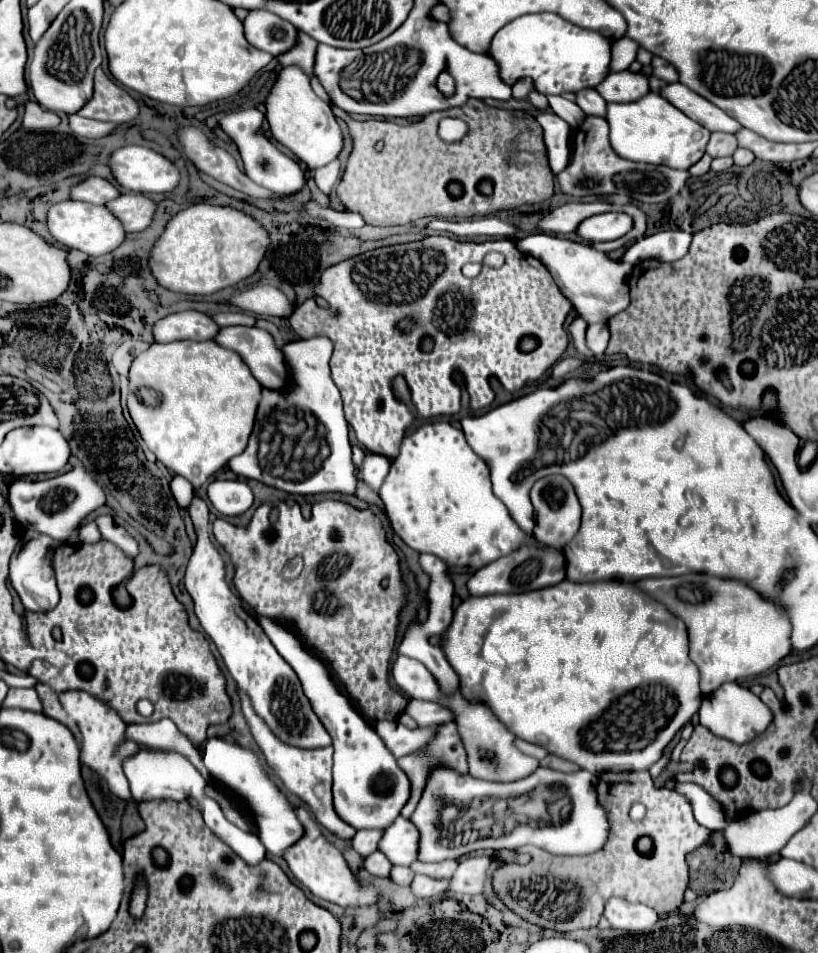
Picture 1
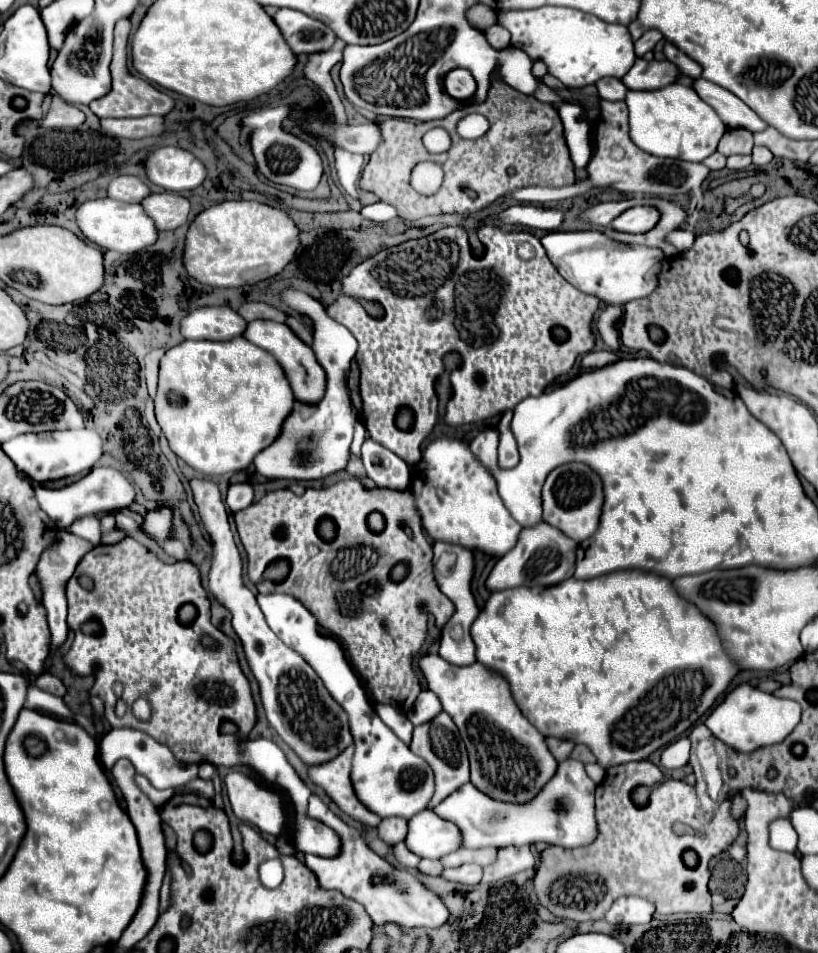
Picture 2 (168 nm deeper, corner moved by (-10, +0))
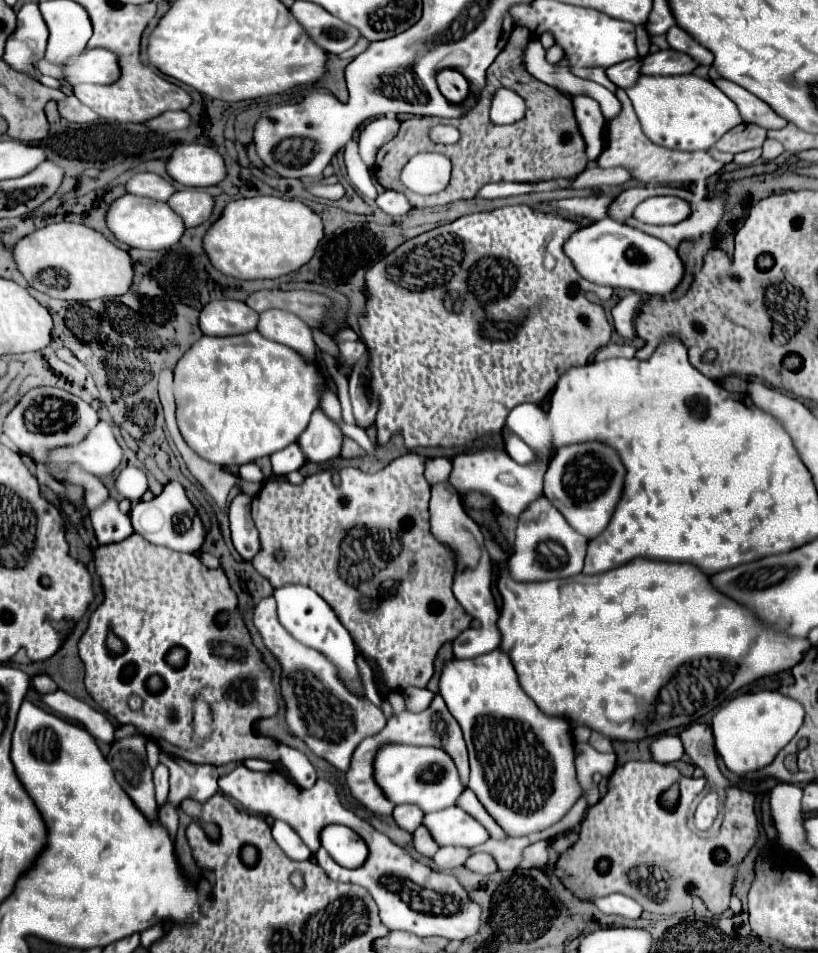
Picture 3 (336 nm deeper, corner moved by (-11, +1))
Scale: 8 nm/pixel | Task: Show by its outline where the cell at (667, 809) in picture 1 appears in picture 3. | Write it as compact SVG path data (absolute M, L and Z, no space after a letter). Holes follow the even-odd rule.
M655 761L619 765L609 779L605 797L589 807L579 831L579 841L561 853L555 863L555 867L565 873L561 879L565 889L571 891L579 901L587 903L591 897L623 893L633 897L647 913L671 915L691 909L687 887L693 885L695 895L711 913L727 911L733 885L733 867L747 855L759 837L757 817L753 811L755 797L739 787L727 789L725 817L719 835L701 839L687 827L687 805L701 793L703 785L705 779L681 777L673 765L661 765ZM675 781L681 783L679 801L675 809L665 809L661 805L661 795ZM719 847L729 853L727 865L717 865L713 859L713 851ZM743 851L745 855L741 855ZM601 859L611 861L607 873L597 871L597 863Z

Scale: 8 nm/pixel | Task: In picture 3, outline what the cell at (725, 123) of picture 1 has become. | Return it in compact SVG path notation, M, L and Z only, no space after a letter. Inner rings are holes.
M715 79L713 83L737 105L741 119L745 123L753 123L763 129L781 129L787 125L787 121L779 117L767 103L763 103L761 99L751 95L747 89L739 87L737 83L731 83L727 79Z

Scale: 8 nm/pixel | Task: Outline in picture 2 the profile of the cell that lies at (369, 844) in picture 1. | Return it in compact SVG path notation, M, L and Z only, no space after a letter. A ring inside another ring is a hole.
M384 818L378 826L380 838L388 844L398 844L406 838L406 818Z

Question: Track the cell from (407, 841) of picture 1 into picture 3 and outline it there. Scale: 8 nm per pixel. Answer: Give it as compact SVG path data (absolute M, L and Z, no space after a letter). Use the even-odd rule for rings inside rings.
M447 807L423 817L423 825L429 829L433 841L439 847L475 847L485 843L487 831L471 815L463 813L459 807Z

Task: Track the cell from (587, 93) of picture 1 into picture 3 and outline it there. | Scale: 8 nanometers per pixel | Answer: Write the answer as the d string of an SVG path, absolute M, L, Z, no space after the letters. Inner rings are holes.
M637 57L635 61L623 61L621 65L613 65L605 73L607 73L609 81L615 83L617 87L629 89L639 79L639 65L641 65L641 57Z

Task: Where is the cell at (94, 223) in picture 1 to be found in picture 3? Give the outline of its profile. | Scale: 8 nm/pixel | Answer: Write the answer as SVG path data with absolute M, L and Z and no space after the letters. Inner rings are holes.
M123 195L115 199L107 209L105 223L117 241L135 249L169 249L181 239L185 231L183 221L179 221L179 217L171 213L167 203L159 203L135 195Z

